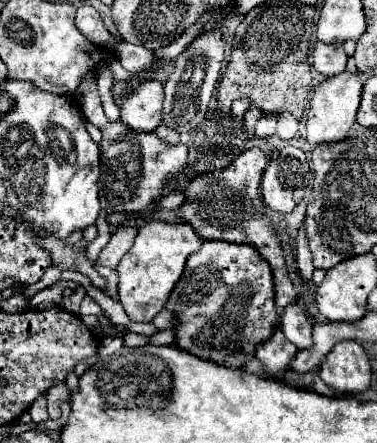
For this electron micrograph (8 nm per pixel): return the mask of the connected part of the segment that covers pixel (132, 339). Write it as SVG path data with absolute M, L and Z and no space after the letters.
M127 332L123 338L123 344L125 347L139 347L149 343L149 337L136 334L134 332Z

